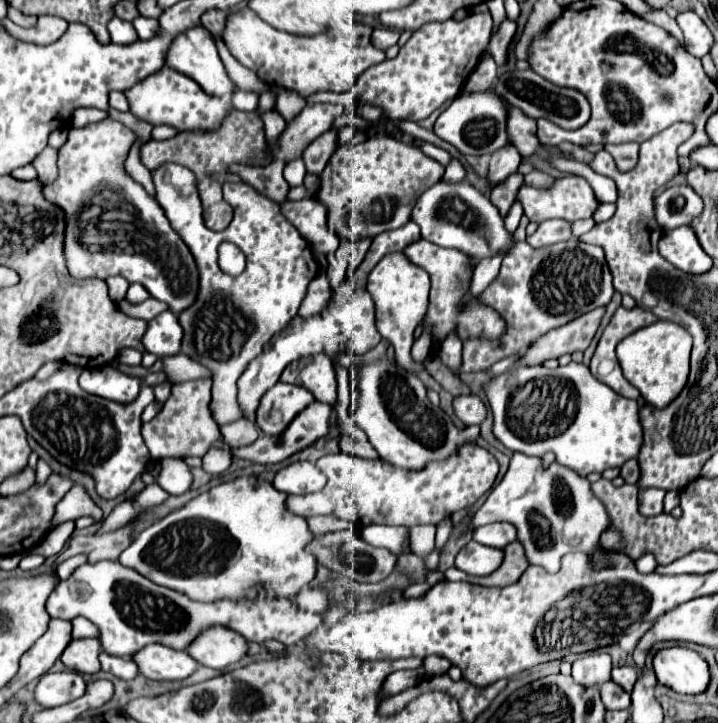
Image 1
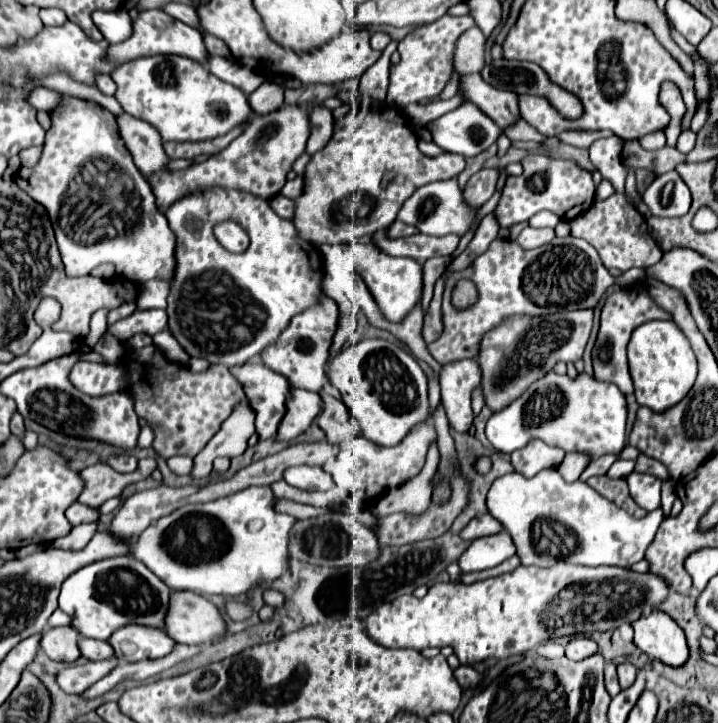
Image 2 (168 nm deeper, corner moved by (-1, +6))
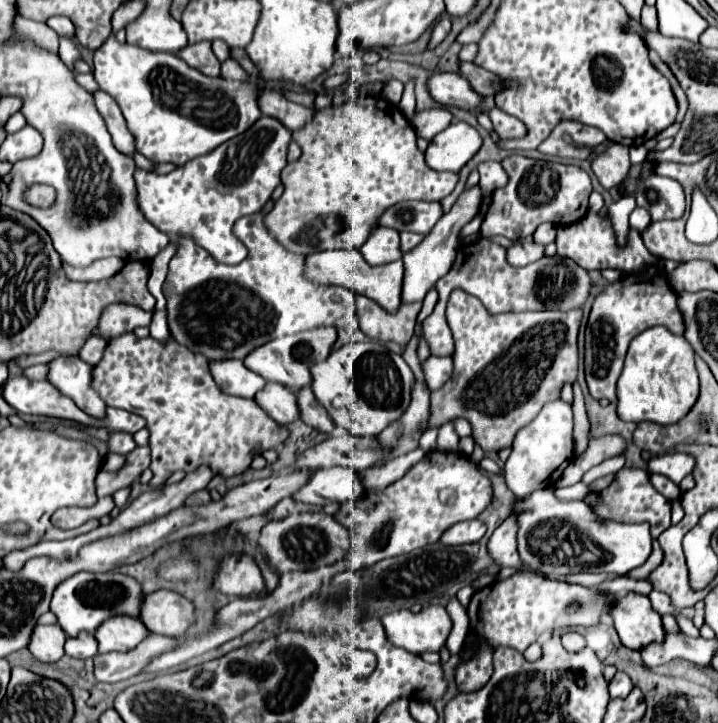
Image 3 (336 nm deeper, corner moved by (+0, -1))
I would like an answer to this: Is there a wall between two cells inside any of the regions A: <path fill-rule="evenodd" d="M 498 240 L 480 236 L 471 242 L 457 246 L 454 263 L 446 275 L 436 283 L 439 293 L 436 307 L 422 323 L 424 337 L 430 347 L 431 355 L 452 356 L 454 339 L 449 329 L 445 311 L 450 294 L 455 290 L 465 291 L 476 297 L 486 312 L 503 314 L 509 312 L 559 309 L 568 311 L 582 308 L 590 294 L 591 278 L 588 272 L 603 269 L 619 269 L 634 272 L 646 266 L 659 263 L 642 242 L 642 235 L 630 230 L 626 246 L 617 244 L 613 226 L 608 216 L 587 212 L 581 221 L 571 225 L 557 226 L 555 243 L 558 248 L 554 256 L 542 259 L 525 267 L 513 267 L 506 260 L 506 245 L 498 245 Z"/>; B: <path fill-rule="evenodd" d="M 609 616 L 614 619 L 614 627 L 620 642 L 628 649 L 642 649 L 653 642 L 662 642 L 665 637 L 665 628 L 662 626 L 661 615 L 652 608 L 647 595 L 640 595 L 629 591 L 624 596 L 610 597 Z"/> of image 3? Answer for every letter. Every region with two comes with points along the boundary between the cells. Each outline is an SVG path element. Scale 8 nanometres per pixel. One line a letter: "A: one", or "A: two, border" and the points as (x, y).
A: two, border (557, 254), (562, 257), (571, 258), (588, 271)
B: one

